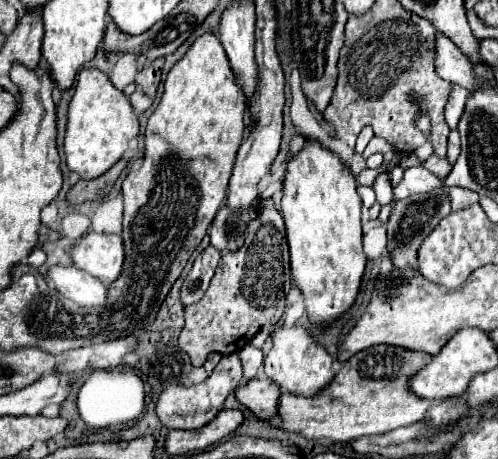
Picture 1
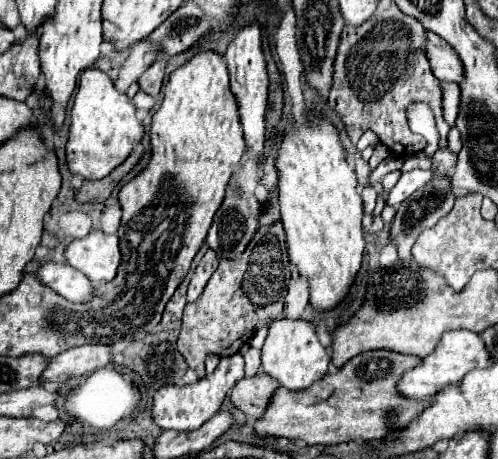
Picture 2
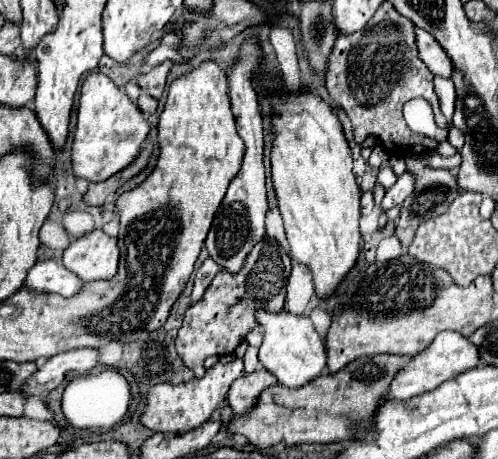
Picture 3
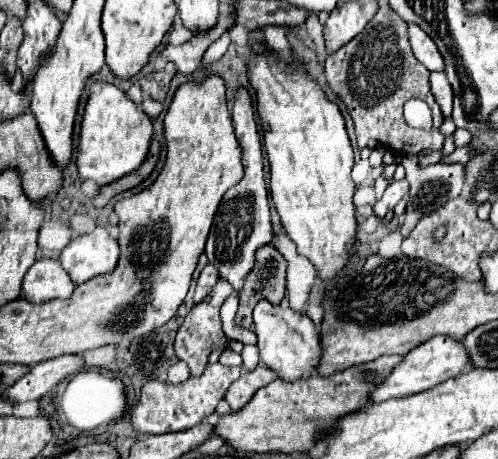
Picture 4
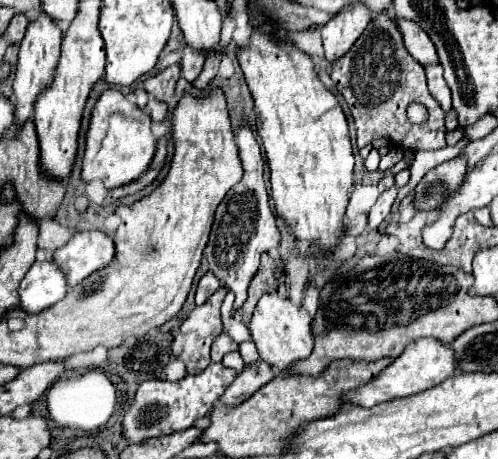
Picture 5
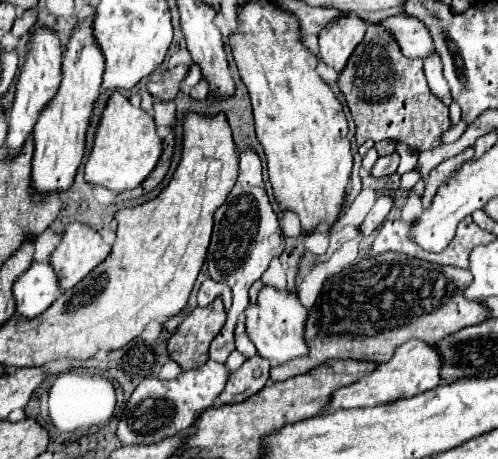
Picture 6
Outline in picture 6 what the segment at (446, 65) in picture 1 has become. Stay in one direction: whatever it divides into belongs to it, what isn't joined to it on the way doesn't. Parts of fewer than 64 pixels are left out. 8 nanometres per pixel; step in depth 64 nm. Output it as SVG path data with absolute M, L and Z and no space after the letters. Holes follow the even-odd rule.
M396 14L396 16L386 18L382 24L386 28L390 28L390 32L398 40L404 56L424 60L424 58L428 58L428 56L434 54L432 38L430 38L426 26L420 20L416 20L412 16Z

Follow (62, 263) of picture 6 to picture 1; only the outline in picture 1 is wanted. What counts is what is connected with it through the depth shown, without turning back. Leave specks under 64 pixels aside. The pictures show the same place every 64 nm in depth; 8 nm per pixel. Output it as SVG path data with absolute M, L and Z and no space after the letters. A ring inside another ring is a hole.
M90 232L74 246L72 260L76 268L112 284L120 276L124 264L122 238L118 234Z

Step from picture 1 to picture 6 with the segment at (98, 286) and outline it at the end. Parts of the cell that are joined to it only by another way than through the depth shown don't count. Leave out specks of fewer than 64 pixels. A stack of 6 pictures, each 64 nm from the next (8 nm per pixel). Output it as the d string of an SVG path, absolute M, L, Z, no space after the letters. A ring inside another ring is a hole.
M34 262L16 282L16 312L24 318L36 318L60 296L58 276L50 264Z

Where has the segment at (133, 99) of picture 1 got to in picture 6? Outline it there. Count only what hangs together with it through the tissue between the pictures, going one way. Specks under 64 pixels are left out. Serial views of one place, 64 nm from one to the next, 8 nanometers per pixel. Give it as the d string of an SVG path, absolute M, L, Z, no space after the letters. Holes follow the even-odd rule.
M154 100L152 116L154 116L154 122L158 126L174 126L176 124L176 108L174 108L174 102Z

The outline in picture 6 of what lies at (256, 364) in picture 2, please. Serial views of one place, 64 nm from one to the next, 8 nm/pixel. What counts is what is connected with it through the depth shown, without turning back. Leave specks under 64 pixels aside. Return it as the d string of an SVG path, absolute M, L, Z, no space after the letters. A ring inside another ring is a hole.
M238 336L238 338L236 338L236 348L238 348L238 352L242 352L246 358L256 356L256 346L252 344L252 340L250 340L248 336Z

